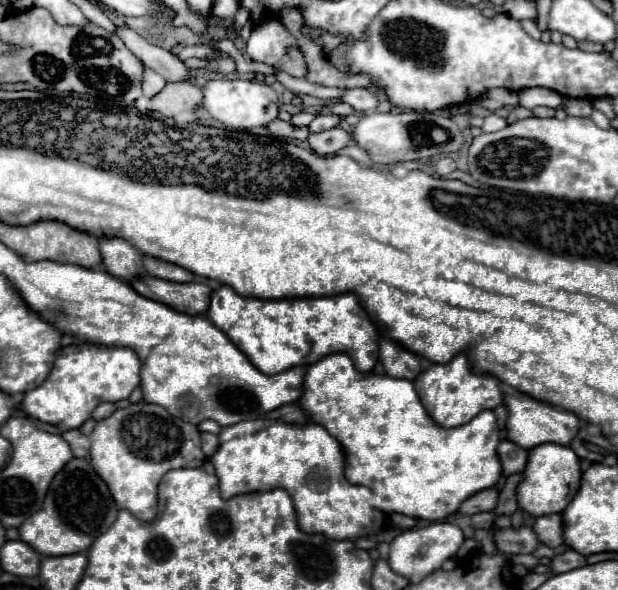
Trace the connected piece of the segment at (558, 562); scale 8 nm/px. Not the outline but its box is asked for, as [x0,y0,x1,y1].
[552,551,586,573]

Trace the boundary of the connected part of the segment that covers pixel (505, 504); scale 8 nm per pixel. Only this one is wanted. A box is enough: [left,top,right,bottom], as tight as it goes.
[494,473,524,515]

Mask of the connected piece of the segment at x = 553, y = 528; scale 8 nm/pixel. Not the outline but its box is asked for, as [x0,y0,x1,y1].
[534,513,564,547]

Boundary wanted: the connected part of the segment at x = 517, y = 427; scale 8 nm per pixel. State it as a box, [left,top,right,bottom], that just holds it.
[506,397,580,449]

